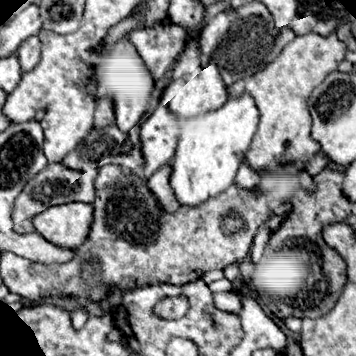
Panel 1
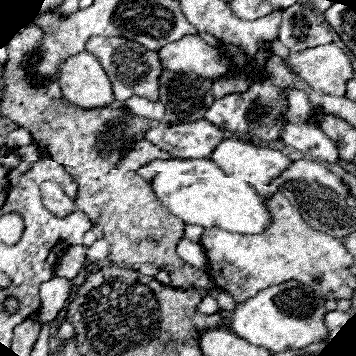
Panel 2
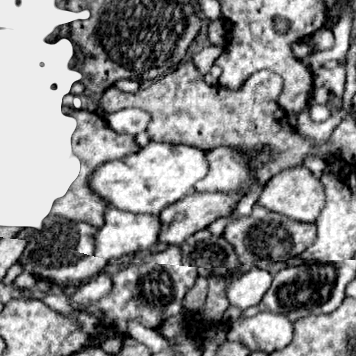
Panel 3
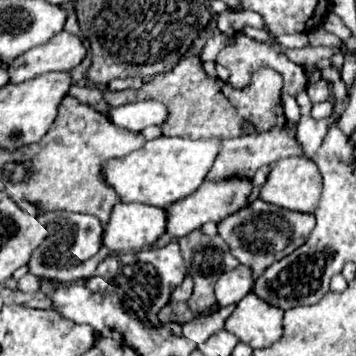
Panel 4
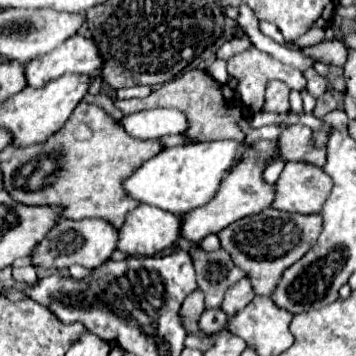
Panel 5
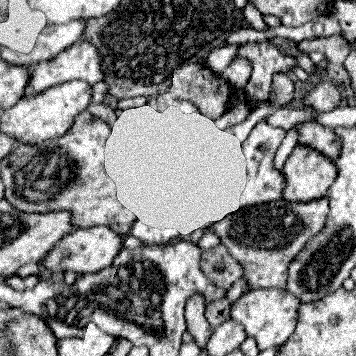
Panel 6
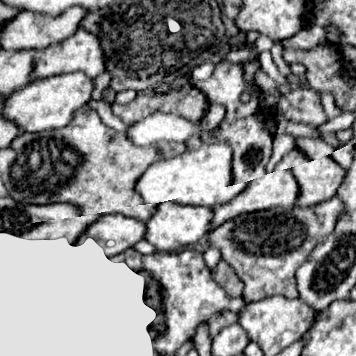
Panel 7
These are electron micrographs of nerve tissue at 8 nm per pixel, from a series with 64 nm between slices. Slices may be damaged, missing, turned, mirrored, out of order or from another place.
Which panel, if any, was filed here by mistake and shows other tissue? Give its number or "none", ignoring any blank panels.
none

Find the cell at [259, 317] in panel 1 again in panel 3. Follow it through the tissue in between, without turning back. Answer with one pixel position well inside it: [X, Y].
[209, 5]

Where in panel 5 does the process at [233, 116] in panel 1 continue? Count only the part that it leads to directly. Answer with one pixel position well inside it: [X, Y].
[179, 179]

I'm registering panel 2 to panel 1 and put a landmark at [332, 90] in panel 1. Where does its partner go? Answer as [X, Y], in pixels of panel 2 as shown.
[309, 297]

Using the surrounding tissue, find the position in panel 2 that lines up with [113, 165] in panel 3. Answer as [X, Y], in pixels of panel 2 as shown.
[225, 224]

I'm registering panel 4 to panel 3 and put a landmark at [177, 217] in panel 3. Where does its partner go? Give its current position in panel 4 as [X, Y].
[176, 211]

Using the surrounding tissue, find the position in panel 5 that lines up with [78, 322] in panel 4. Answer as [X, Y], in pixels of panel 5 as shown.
[70, 315]

